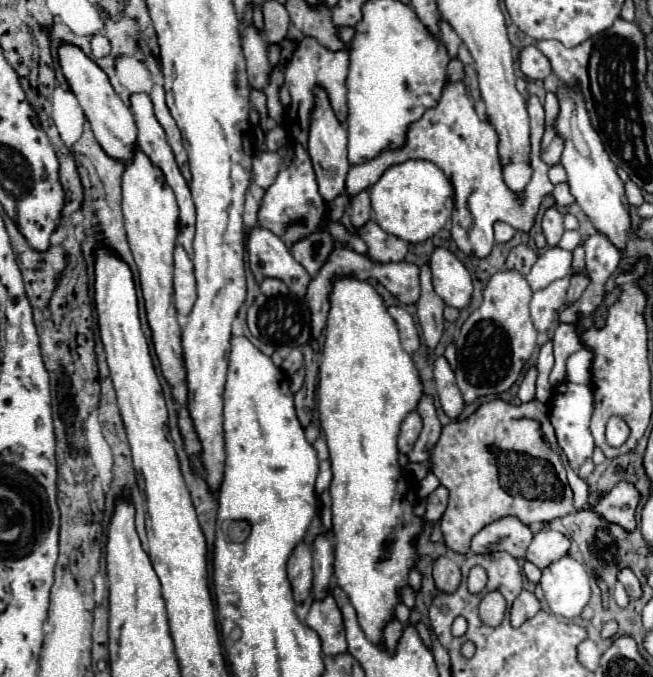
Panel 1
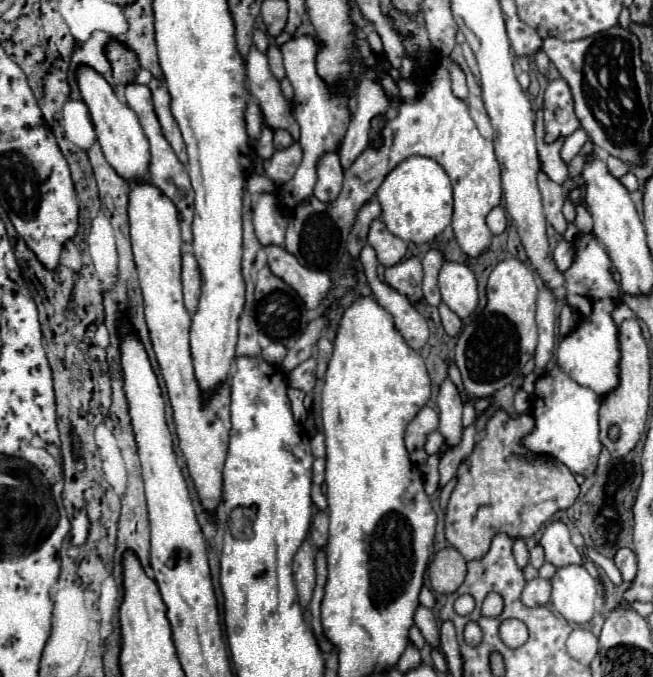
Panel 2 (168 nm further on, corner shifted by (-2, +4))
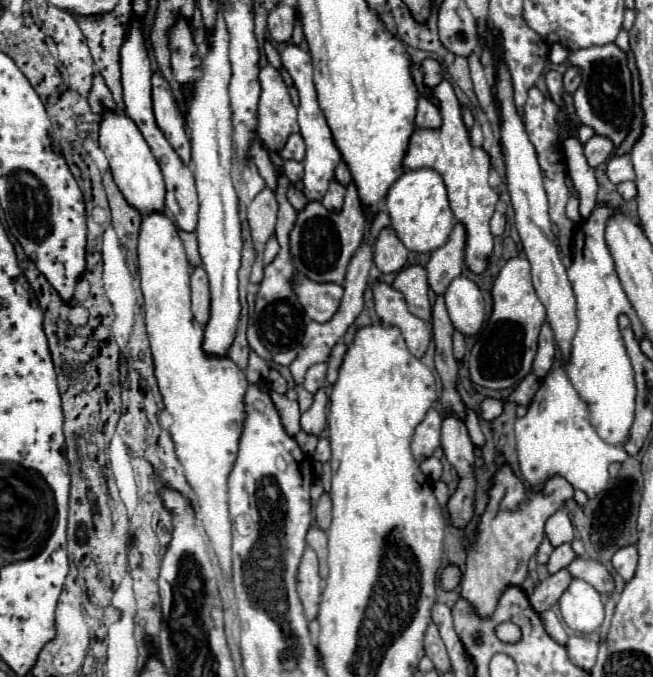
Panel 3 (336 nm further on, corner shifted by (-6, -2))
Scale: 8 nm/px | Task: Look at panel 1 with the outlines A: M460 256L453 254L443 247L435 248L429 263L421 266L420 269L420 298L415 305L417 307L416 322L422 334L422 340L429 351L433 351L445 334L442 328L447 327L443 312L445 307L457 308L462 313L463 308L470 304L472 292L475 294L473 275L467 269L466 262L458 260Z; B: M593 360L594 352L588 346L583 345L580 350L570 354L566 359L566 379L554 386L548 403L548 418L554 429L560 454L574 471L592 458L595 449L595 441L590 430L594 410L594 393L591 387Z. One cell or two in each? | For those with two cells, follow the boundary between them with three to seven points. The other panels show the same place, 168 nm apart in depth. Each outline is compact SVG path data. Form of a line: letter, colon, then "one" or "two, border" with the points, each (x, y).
A: two, border (429, 263), (432, 287), (445, 306)
B: two, border (566, 380), (578, 383), (590, 385)

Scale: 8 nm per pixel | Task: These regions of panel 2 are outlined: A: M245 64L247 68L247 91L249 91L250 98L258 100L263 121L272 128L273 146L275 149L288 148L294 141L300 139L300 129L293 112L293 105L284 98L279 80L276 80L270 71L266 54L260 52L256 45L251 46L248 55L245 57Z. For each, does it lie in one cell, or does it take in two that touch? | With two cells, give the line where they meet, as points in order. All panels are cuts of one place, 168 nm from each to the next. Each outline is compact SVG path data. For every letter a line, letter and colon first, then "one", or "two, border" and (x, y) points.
A: two, border (272, 130), (276, 128), (285, 129), (295, 140)

